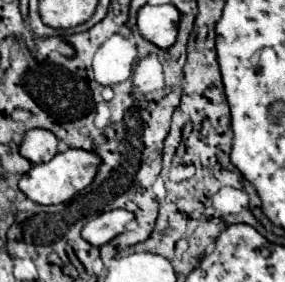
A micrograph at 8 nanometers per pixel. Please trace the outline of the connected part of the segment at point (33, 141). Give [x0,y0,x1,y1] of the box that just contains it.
[19,129,59,165]

